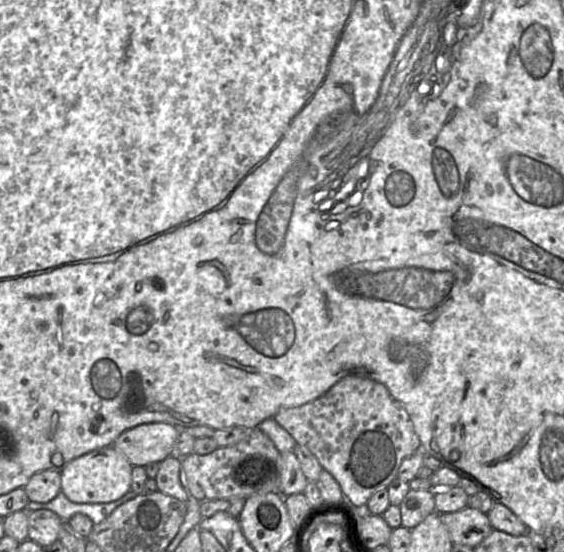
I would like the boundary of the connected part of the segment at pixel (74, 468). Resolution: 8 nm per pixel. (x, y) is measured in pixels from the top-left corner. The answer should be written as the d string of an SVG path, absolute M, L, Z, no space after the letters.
M113 446L103 447L70 461L60 472L61 493L74 503L108 503L131 490L133 465Z

